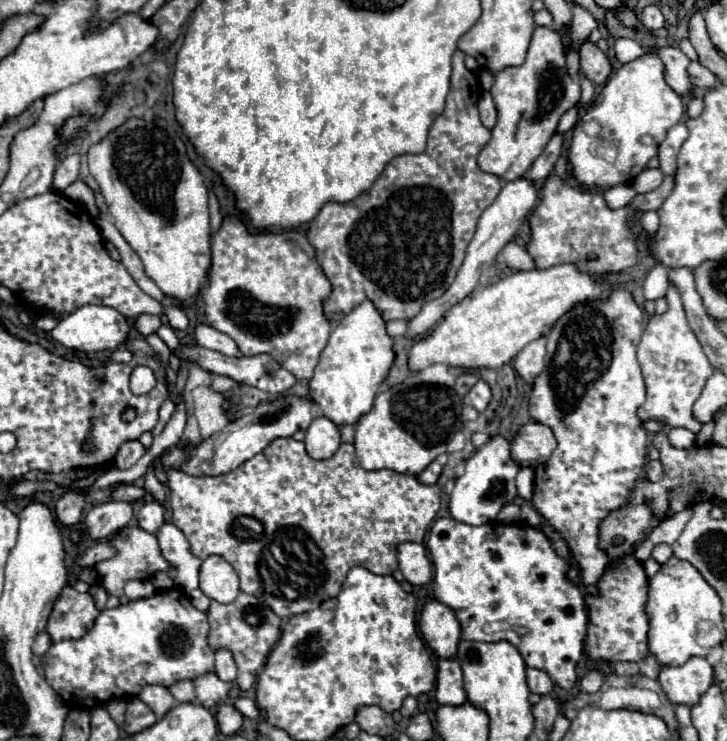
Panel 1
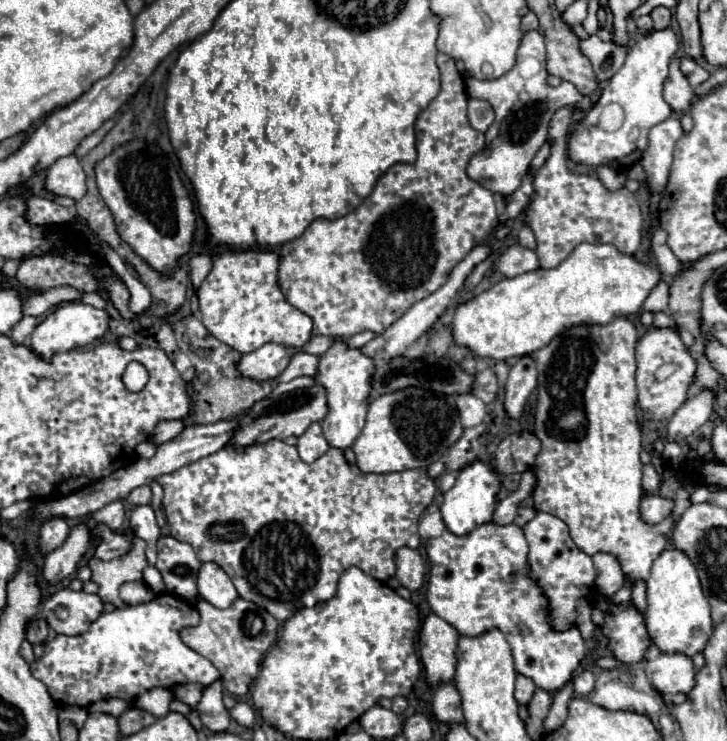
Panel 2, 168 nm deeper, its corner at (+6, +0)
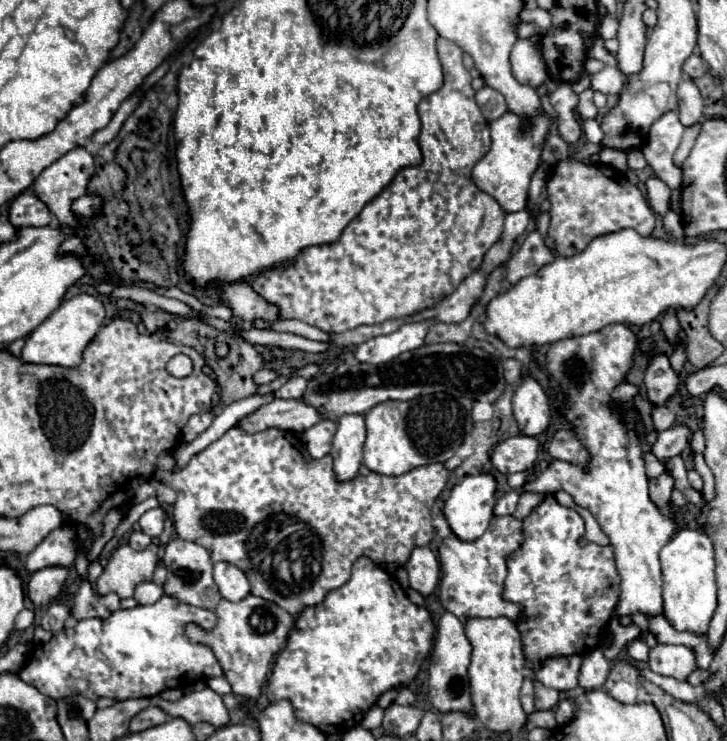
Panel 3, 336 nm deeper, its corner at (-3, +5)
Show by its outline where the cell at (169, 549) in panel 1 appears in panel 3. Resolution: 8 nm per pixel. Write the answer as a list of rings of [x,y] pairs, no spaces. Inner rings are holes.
[[[173,538],[163,554],[163,562],[167,568],[167,580],[163,584],[163,590],[167,596],[173,596],[189,606],[197,606],[197,608],[205,608],[205,610],[215,610],[221,594],[217,590],[217,584],[213,582],[213,560],[209,556],[209,552],[195,544],[195,542],[185,542],[181,538]]]

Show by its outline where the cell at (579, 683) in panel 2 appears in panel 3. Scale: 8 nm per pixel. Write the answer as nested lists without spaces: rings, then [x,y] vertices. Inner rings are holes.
[[[597,648],[595,652],[587,654],[583,658],[581,670],[579,670],[579,686],[585,690],[601,688],[609,674],[609,660],[603,656],[603,648]]]

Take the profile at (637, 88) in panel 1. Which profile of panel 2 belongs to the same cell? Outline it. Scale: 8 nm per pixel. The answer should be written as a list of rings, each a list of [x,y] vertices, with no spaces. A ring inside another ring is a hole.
[[[672,29],[652,31],[642,41],[638,41],[632,49],[628,49],[628,57],[622,69],[606,83],[600,99],[586,111],[586,117],[574,125],[567,148],[568,157],[572,161],[588,165],[592,169],[598,169],[600,165],[608,165],[618,173],[626,173],[636,161],[642,159],[644,149],[648,147],[648,131],[654,125],[666,121],[672,113],[670,105],[662,97],[662,85],[664,85],[664,79],[668,77],[668,63],[674,57],[676,49],[678,49],[678,37]]]

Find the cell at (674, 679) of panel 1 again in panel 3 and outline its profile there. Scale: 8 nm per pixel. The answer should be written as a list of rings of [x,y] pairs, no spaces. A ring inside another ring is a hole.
[[[657,644],[649,652],[649,668],[661,676],[687,680],[687,676],[695,670],[695,656],[687,646]]]

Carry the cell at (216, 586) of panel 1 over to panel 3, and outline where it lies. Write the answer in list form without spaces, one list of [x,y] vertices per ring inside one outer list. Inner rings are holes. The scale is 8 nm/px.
[[[215,562],[213,578],[215,578],[215,584],[219,586],[221,596],[229,602],[239,602],[251,592],[247,576],[229,562]]]

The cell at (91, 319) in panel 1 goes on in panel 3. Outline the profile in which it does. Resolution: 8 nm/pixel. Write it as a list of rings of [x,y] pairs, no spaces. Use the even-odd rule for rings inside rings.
[[[77,294],[65,300],[33,334],[25,340],[21,350],[21,362],[25,364],[55,364],[55,366],[75,366],[81,362],[85,346],[93,340],[105,320],[105,308],[99,298],[91,294]]]

